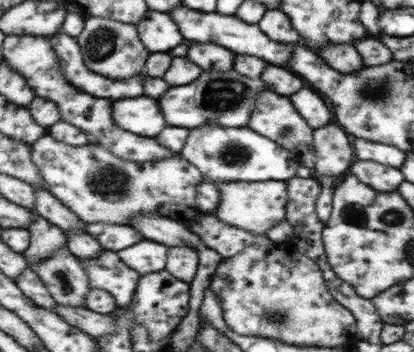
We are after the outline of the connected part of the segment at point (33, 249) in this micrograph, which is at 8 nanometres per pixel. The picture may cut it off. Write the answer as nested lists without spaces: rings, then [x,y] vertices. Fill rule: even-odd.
[[[35,210],[33,213],[34,221],[28,226],[30,245],[23,252],[29,266],[47,260],[56,250],[66,247],[66,234],[62,228]]]

